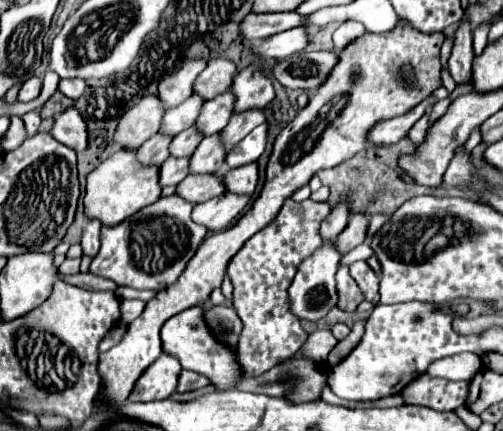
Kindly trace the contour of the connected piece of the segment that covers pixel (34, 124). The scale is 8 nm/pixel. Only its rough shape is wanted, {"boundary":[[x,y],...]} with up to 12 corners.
{"boundary":[[40,111],[26,113],[24,123],[28,135],[34,135],[40,127]]}

